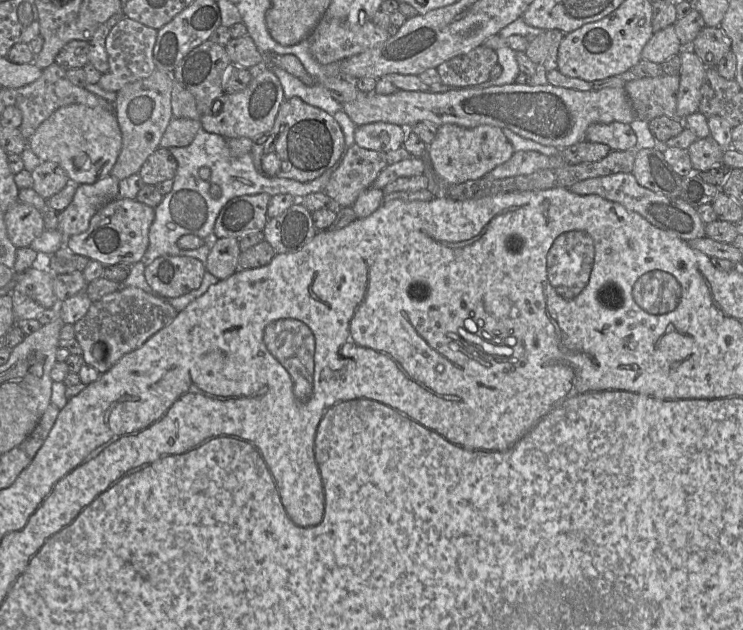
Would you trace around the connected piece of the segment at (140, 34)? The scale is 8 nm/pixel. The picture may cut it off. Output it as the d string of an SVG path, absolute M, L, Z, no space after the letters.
M126 16L111 29L105 41L109 69L102 74L98 85L106 90L118 92L126 84L149 77L155 70L153 48L157 30L141 24Z

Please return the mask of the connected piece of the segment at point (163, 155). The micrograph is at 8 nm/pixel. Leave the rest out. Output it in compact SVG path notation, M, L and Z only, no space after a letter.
M158 147L145 160L139 175L147 185L156 185L173 179L177 171L177 161L167 148Z

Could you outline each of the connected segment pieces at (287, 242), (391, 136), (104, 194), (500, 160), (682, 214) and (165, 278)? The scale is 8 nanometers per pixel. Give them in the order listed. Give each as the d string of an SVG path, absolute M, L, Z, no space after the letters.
M298 200L279 216L269 219L263 233L277 254L296 252L317 234L312 214Z
M374 122L357 126L354 140L359 147L364 149L387 153L402 147L407 130L395 124Z
M111 175L93 184L77 185L71 203L60 212L57 231L65 237L85 232L93 215L119 197L119 180Z
M444 124L438 127L434 140L428 146L426 159L436 178L450 186L482 178L508 161L514 152L499 127L480 125L464 128L455 124Z
M617 173L608 176L588 178L568 188L578 195L596 194L618 202L626 209L636 212L655 227L672 233L684 241L705 237L705 225L697 209L680 198L669 198L641 186L632 173Z
M165 255L146 265L145 278L157 295L177 298L199 288L205 272L197 258Z

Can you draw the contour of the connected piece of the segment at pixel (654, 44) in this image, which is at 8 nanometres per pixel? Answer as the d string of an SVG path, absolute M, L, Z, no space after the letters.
M671 25L653 33L642 50L641 58L657 64L662 64L669 58L679 55L683 45L676 32L676 26Z

